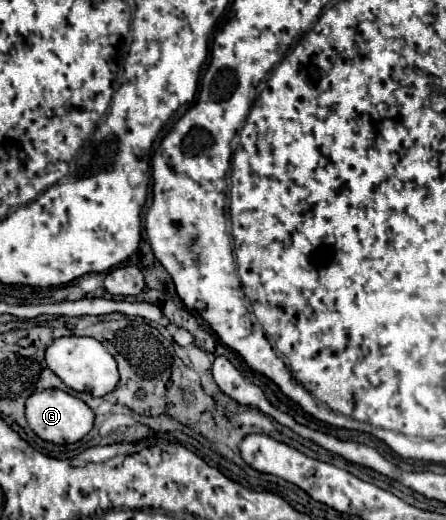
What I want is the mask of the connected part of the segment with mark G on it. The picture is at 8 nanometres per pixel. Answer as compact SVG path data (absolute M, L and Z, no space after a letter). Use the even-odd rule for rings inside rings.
M63 390L35 392L27 400L27 424L41 440L47 440L53 444L79 442L93 428L93 418L95 418L93 410L83 400L79 400L77 396L71 396Z

